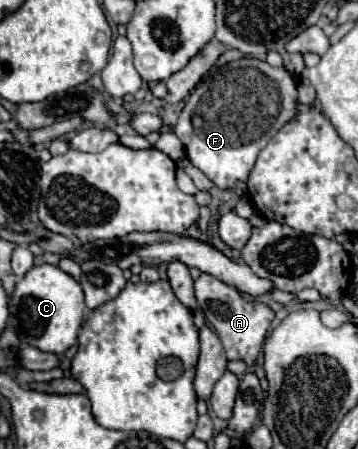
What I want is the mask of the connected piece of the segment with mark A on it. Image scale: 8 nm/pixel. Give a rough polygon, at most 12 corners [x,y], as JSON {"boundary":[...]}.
{"boundary":[[206,273],[196,299],[228,361],[256,365],[274,311]]}

